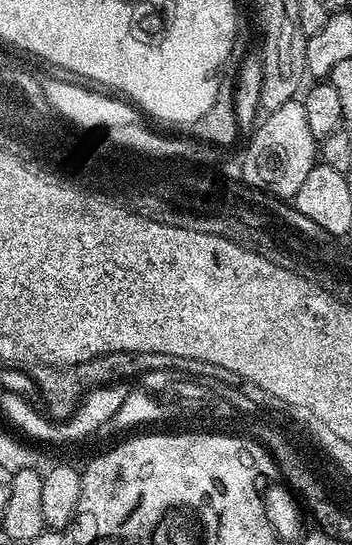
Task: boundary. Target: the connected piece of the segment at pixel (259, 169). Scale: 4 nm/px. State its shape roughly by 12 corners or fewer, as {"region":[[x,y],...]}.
{"region":[[301,101],[255,129],[240,175],[286,201],[320,147]]}

